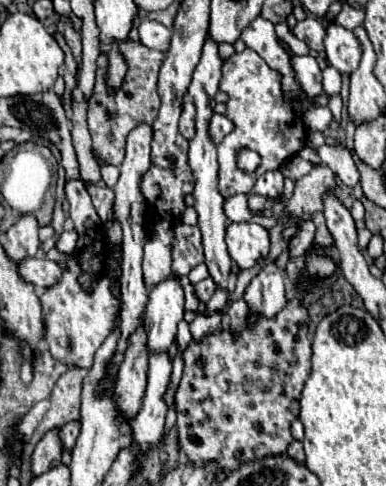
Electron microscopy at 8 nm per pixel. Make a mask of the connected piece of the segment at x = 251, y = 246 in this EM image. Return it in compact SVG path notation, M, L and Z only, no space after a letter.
M231 222L225 232L231 260L241 268L253 268L269 256L269 232L255 222Z

